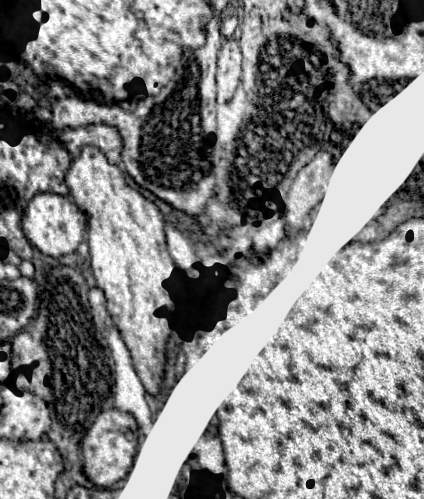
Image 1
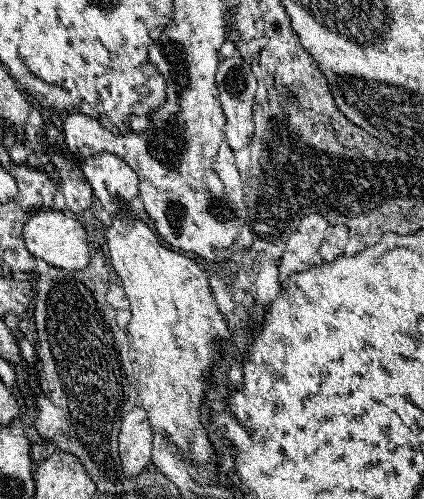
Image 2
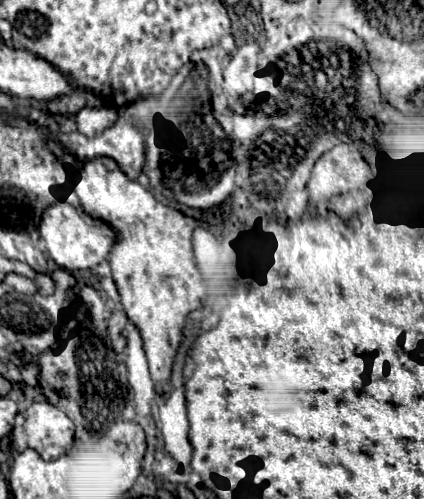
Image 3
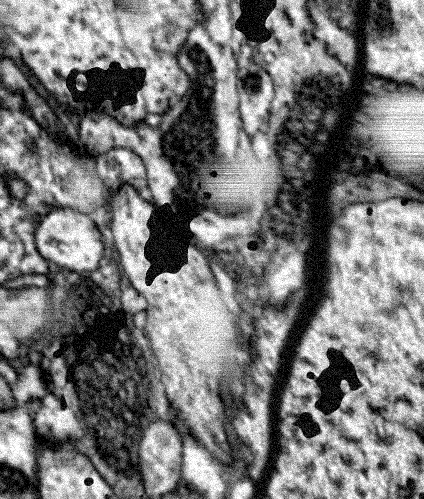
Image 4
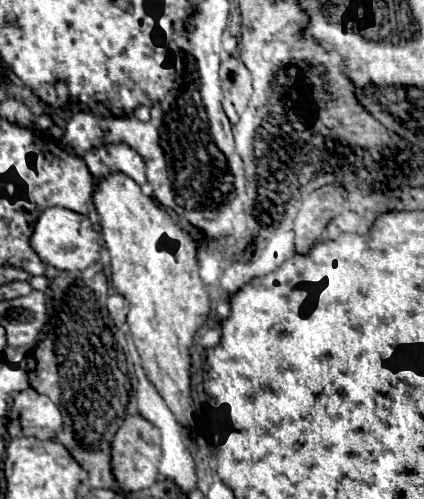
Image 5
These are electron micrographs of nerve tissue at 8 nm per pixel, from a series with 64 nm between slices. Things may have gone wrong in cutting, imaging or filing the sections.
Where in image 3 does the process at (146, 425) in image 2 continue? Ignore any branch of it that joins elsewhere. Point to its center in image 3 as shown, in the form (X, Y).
(119, 457)

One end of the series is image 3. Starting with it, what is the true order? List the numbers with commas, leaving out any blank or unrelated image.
3, 1, 5, 4, 2

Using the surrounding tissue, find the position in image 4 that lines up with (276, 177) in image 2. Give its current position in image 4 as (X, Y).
(303, 169)

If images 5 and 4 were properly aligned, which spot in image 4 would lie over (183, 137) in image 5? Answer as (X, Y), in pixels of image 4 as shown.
(188, 140)

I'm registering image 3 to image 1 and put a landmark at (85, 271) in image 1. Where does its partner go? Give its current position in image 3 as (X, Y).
(103, 286)

